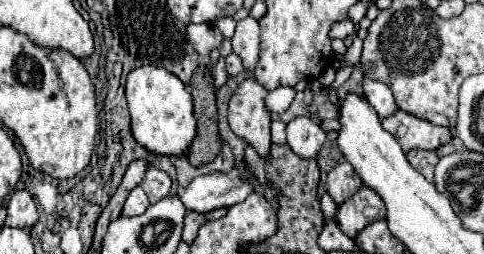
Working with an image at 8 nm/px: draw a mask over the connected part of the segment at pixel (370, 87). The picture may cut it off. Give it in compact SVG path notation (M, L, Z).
M365 78L363 80L363 90L365 90L365 98L377 110L379 118L389 118L391 114L397 112L397 104L393 100L393 94L391 94L389 86L385 86L383 82Z

